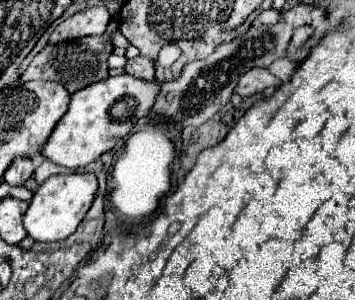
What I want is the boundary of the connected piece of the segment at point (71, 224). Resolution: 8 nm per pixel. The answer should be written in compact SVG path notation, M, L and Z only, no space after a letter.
M75 172L75 174L59 174L47 178L35 192L29 202L29 210L23 216L23 224L27 234L35 242L59 242L71 236L87 210L93 204L97 192L97 176L91 172Z

